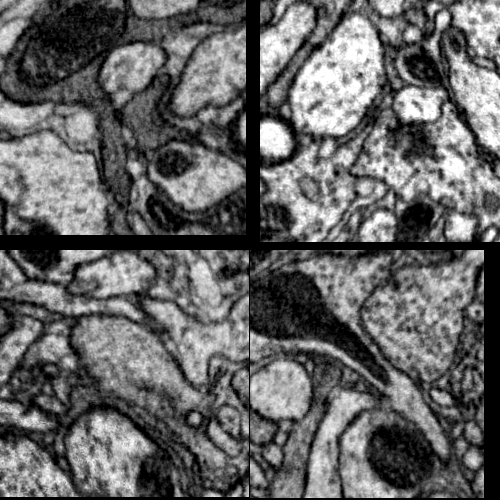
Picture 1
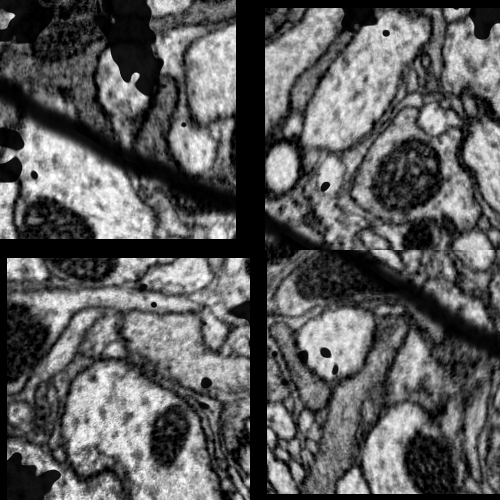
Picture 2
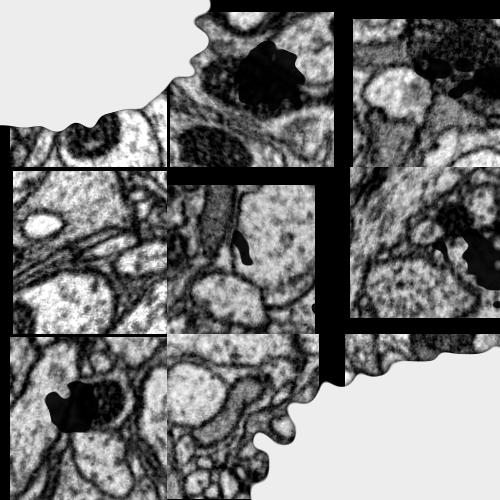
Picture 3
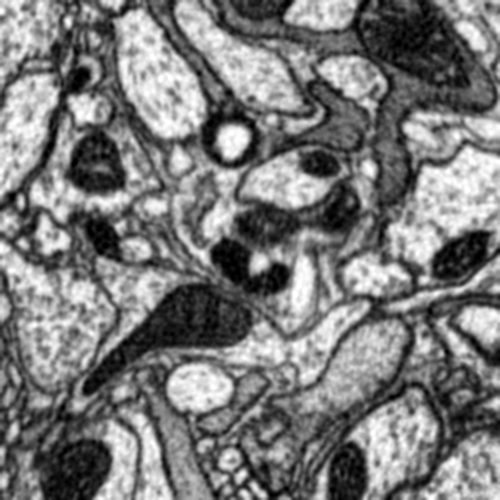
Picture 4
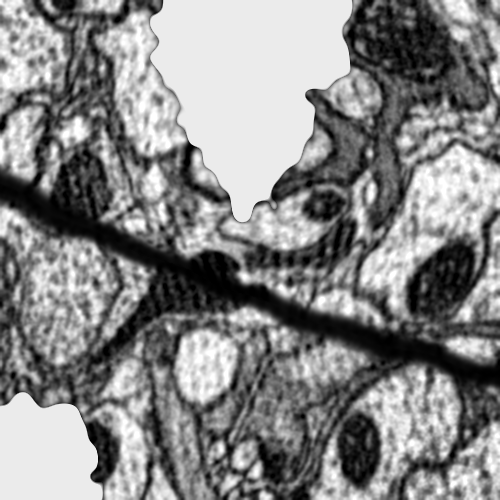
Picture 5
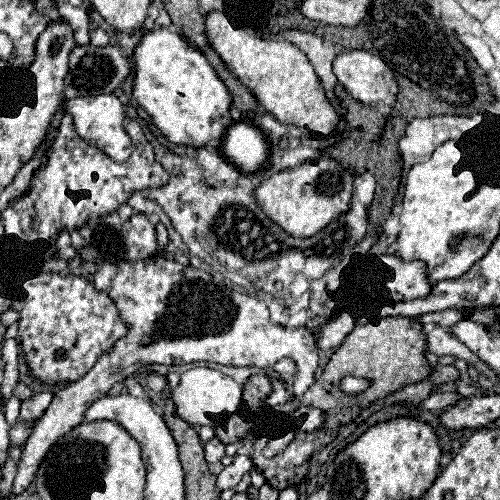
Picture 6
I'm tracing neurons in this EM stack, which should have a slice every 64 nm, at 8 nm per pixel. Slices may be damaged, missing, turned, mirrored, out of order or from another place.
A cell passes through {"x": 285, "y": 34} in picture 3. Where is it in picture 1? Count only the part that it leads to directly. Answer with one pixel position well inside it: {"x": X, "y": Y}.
{"x": 193, "y": 176}

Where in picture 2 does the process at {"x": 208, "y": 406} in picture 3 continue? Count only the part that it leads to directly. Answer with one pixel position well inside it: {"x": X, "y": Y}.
{"x": 336, "y": 343}

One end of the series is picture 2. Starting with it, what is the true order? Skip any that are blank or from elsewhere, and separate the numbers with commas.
2, 5, 4, 1, 6, 3

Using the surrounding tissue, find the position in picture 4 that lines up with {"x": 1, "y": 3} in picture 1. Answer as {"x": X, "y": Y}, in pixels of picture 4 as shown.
{"x": 484, "y": 8}

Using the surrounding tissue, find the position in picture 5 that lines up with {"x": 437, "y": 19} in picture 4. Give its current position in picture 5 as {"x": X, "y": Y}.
{"x": 437, "y": 26}

